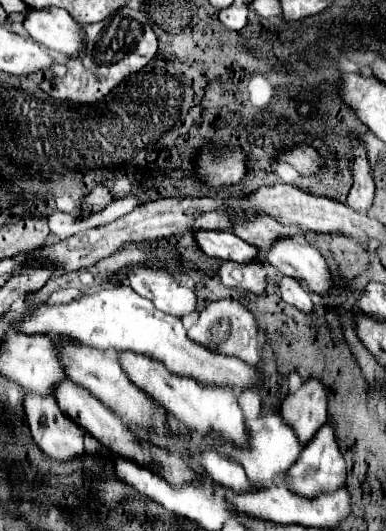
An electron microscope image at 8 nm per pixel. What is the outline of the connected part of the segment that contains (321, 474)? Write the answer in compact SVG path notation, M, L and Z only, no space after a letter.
M329 421L329 423L325 423L325 427L321 427L321 431L317 431L317 435L313 435L313 439L305 445L305 451L301 453L301 457L287 471L285 485L299 495L313 497L317 493L329 493L329 491L343 487L345 479L347 479L347 467L345 467L345 459L343 459L343 451L337 443L333 423Z

